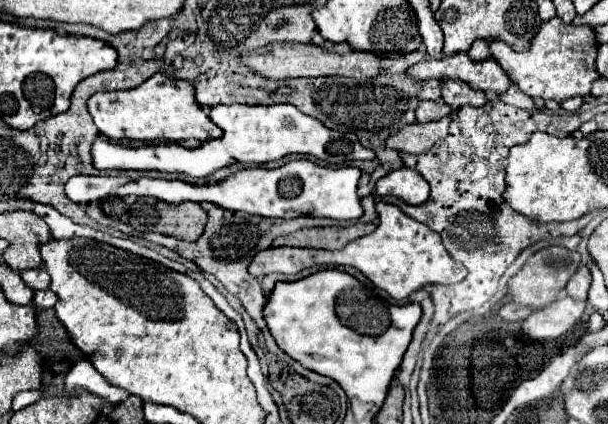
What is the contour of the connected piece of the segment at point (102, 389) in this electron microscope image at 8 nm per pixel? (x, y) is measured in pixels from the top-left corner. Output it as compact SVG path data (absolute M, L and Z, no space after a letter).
M81 359L79 363L75 363L65 377L65 391L67 393L73 389L79 389L79 387L103 397L105 401L109 401L113 405L117 405L129 397L129 393L125 389L111 385L87 359Z

